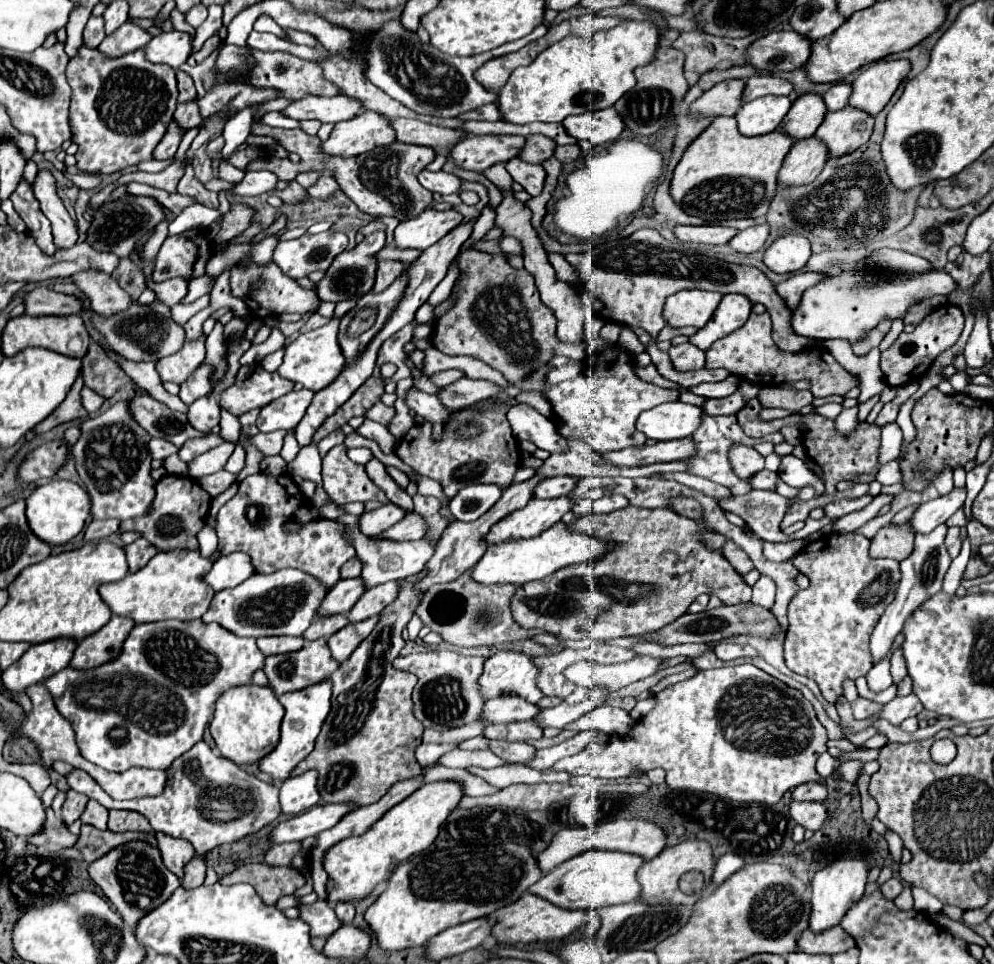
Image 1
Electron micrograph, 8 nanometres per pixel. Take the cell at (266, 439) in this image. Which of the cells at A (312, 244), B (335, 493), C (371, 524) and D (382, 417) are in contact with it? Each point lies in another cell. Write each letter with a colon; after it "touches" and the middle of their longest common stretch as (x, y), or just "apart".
A: apart
B: apart
C: apart
D: apart

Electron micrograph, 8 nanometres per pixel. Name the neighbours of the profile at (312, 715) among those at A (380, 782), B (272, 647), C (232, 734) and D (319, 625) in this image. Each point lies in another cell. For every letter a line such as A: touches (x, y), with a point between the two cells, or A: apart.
A: touches (320, 729)
B: apart
C: touches (279, 730)
D: apart

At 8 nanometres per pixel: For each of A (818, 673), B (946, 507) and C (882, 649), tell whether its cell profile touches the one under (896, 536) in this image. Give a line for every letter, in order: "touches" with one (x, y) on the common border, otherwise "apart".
A: touches (877, 557)
B: touches (912, 527)
C: touches (912, 548)

